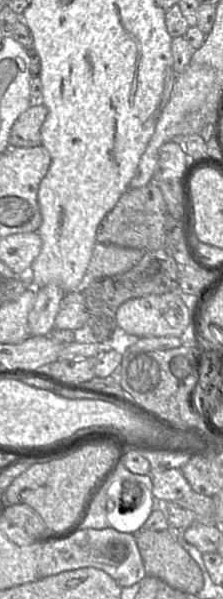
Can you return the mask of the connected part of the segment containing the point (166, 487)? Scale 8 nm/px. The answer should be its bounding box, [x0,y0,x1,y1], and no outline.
[152,468,192,502]

